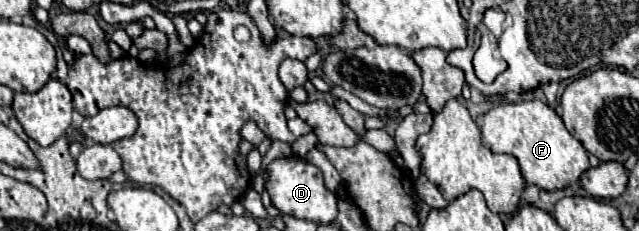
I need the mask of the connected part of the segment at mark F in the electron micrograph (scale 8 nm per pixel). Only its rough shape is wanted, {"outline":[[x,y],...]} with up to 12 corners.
{"outline":[[542,100],[498,104],[482,144],[516,156],[524,180],[566,188],[586,148]]}

